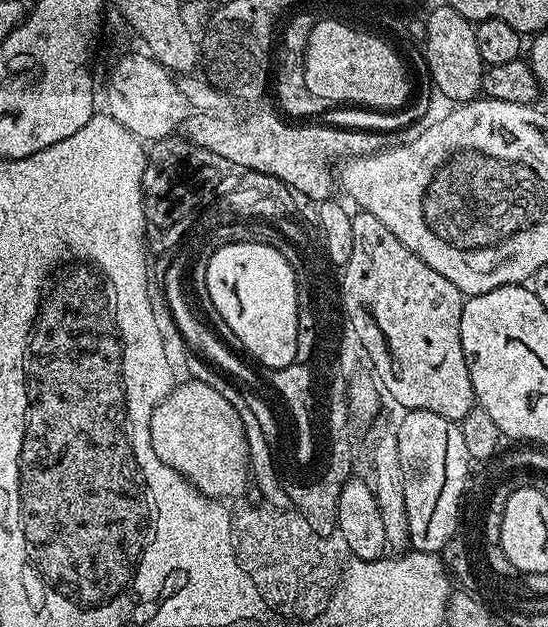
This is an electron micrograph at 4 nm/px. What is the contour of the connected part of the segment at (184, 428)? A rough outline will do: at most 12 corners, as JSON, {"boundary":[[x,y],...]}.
{"boundary":[[204,386],[154,418],[162,458],[203,490],[241,489],[242,428]]}

